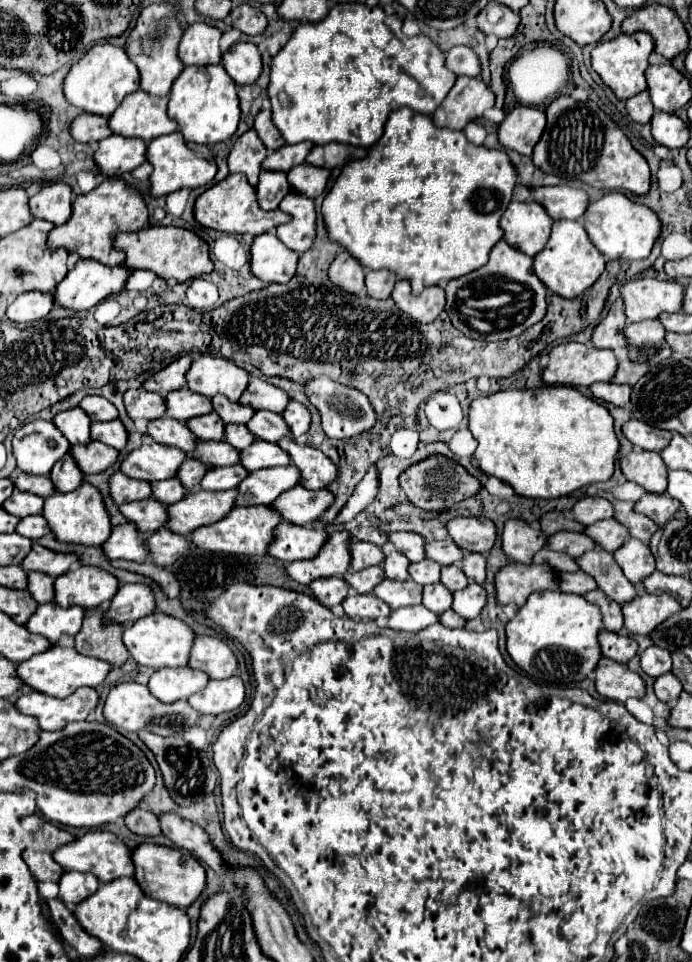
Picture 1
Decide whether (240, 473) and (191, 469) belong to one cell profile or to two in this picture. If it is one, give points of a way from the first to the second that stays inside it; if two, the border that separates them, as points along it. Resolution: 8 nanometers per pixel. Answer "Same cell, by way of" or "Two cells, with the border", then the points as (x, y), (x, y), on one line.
Two cells, with the border (200, 488), (200, 482), (202, 481), (204, 474), (207, 474), (210, 468)

